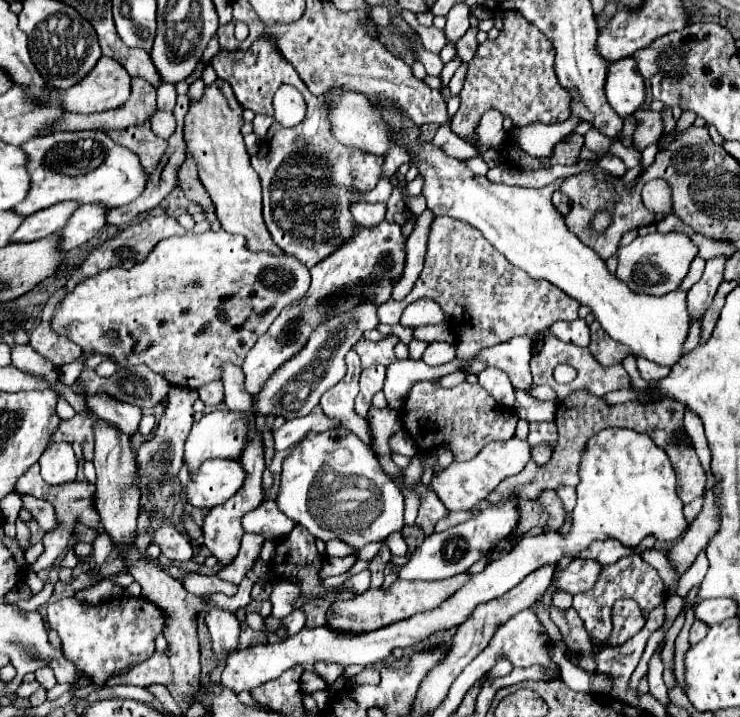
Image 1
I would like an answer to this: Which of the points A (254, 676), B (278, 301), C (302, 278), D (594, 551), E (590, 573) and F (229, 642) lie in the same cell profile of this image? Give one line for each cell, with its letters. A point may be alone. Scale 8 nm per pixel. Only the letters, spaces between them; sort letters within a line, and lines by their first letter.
A
B C
D
E
F

